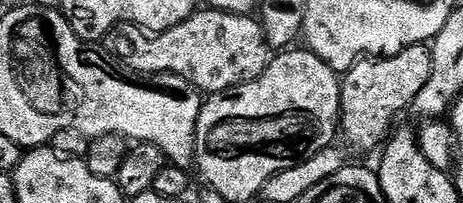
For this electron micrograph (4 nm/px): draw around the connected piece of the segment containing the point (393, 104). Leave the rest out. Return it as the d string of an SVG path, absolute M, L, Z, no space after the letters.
M423 43L383 57L365 57L343 72L340 81L340 127L342 139L356 151L372 151L389 138L396 118L411 108L412 102L430 81L432 52Z

